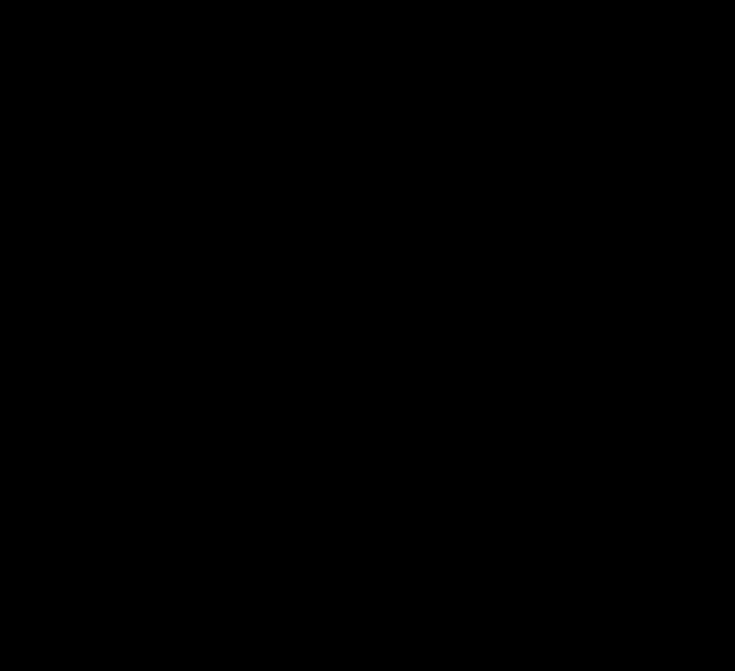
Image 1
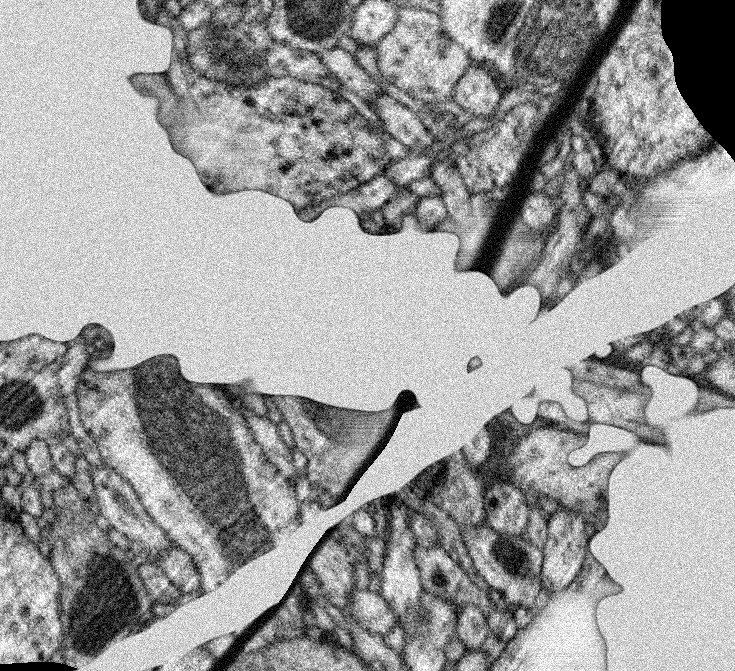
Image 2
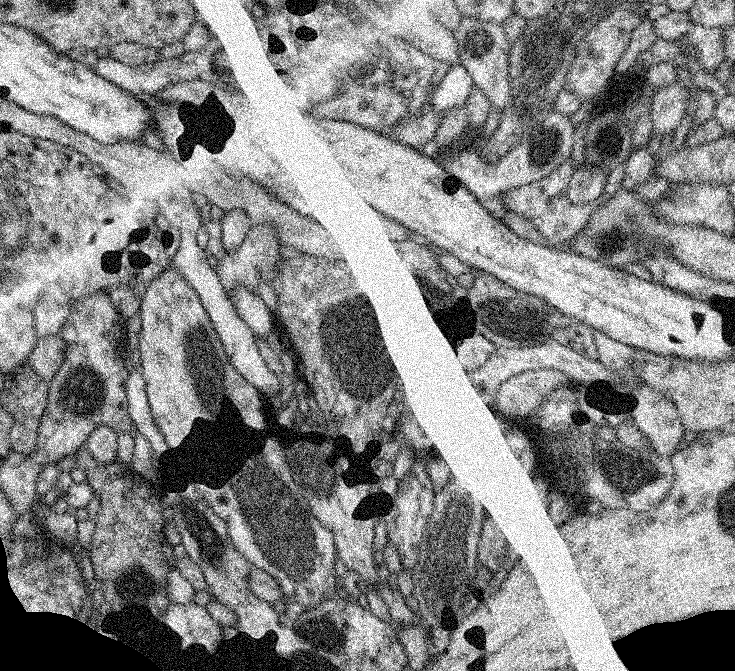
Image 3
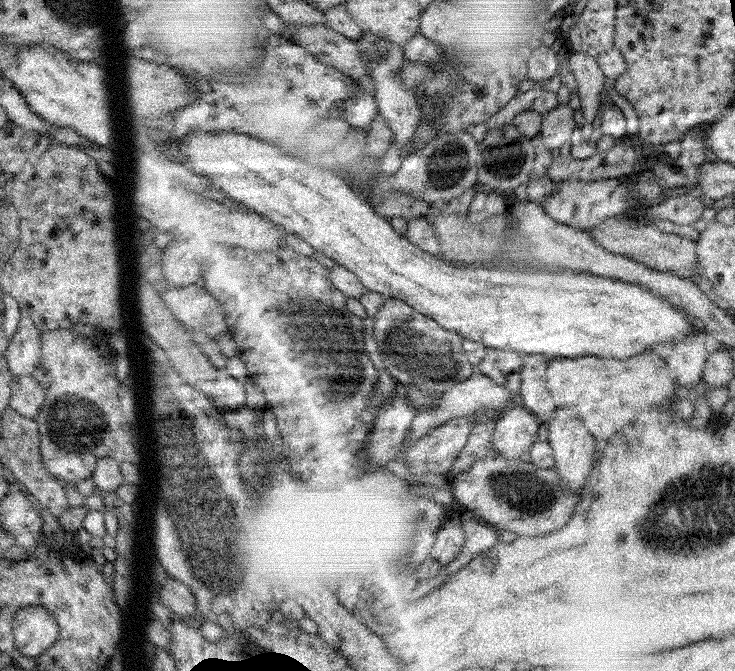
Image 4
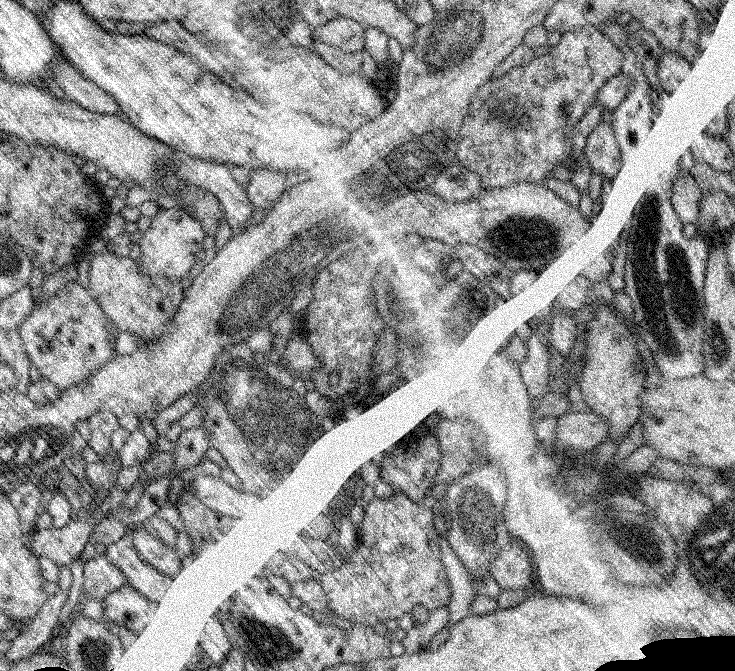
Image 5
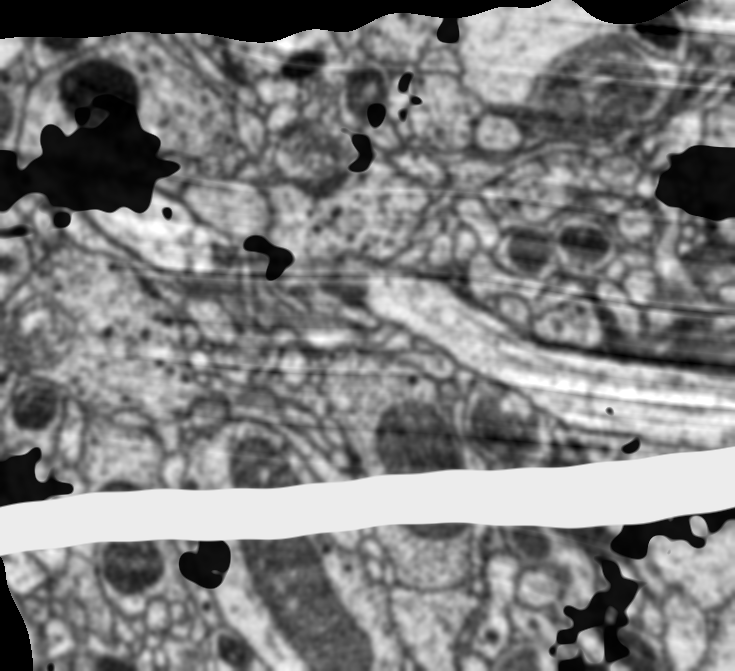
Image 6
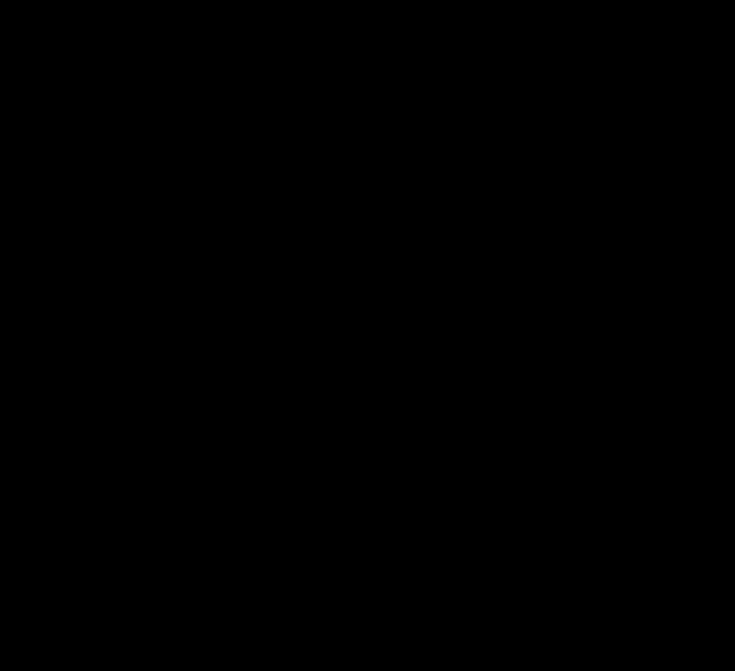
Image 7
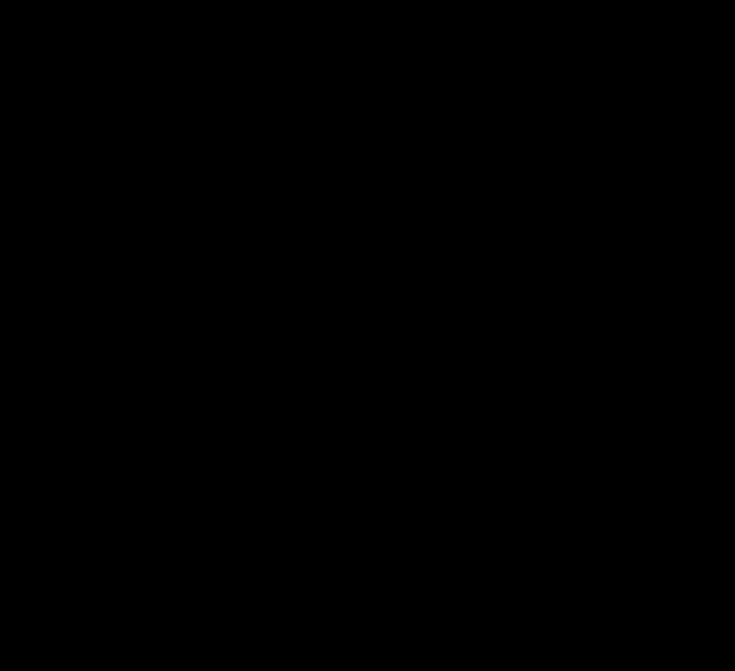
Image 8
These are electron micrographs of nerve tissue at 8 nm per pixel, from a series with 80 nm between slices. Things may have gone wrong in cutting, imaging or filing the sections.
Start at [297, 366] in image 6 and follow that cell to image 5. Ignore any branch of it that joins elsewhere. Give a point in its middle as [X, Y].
[266, 188]

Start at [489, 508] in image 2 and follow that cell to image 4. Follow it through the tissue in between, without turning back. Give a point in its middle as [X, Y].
[515, 434]

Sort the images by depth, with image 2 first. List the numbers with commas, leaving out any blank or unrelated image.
2, 6, 4, 3, 5

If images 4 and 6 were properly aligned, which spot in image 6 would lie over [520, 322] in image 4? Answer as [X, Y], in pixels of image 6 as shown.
[616, 403]

